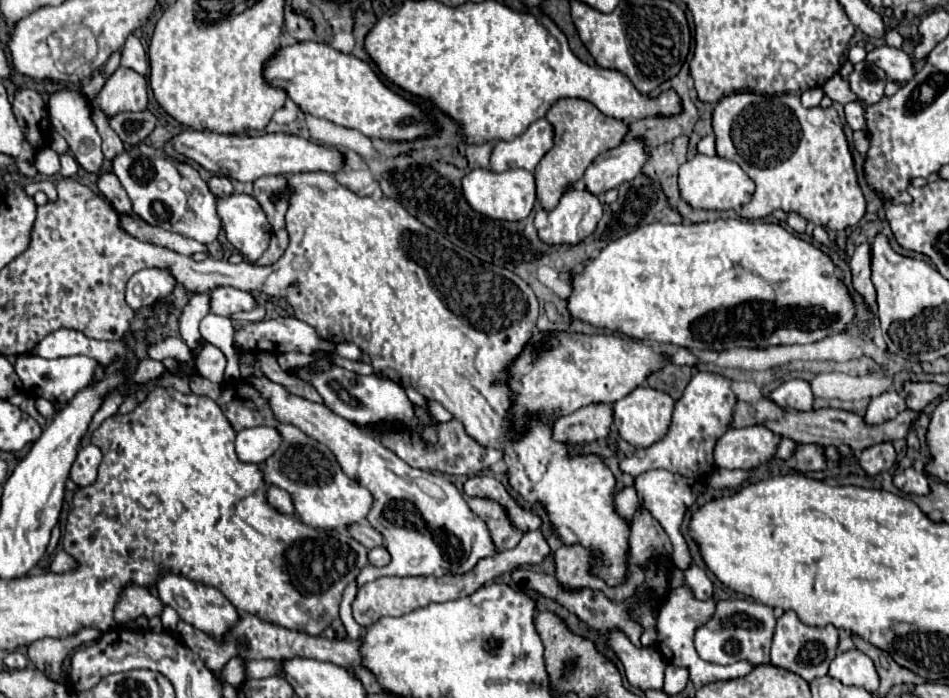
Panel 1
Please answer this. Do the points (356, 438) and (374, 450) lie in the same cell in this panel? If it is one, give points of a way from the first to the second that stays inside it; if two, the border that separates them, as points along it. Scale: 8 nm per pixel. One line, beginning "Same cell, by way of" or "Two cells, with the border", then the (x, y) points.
Same cell, by way of (368, 444)

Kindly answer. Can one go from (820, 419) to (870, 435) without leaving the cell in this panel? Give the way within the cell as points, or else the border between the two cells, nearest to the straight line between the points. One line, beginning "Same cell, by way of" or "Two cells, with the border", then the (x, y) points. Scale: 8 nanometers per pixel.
Same cell, by way of (861, 437)

